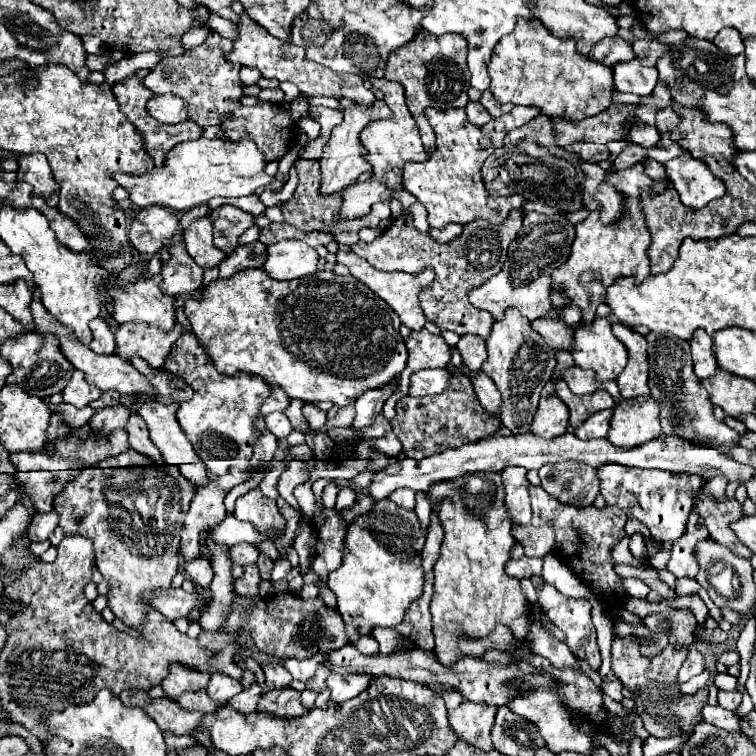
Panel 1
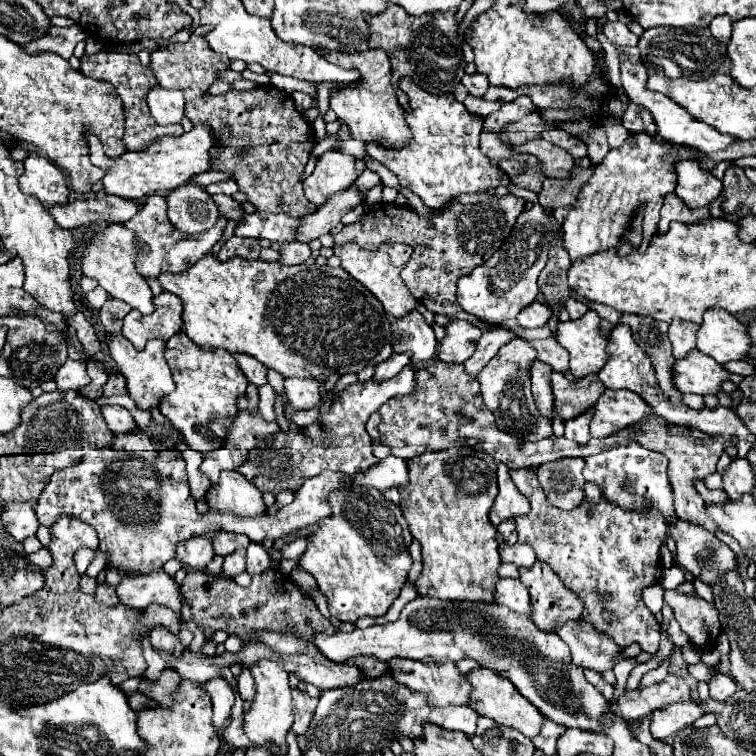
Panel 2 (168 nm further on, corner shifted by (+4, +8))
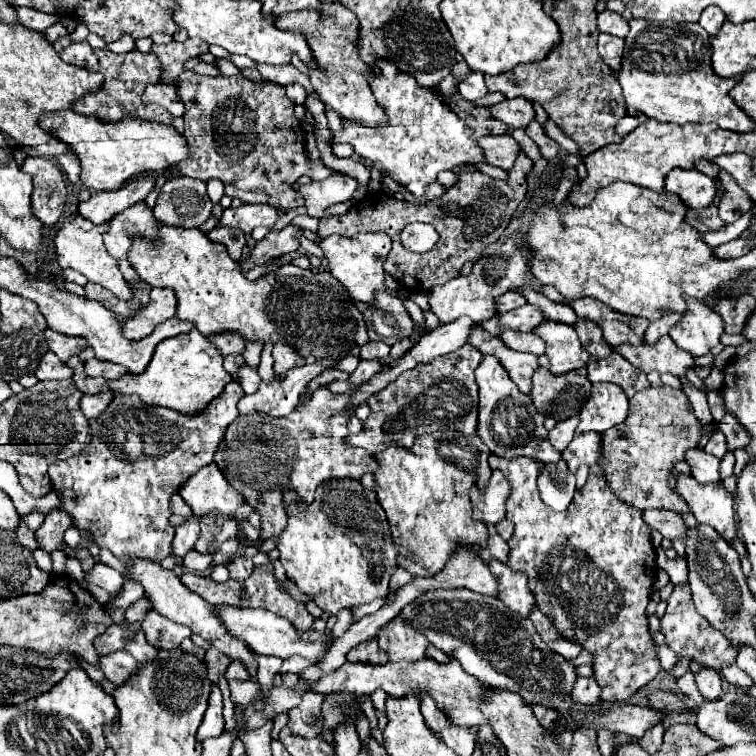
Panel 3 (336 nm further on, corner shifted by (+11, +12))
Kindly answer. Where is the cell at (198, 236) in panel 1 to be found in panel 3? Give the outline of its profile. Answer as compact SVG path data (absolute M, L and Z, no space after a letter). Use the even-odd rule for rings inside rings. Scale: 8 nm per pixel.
M177 176L161 188L153 216L171 228L199 228L209 220L211 208L205 182Z

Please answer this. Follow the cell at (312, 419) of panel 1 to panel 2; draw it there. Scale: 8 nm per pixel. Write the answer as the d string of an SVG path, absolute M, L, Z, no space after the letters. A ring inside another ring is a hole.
M286 378L284 392L290 400L294 410L308 410L320 402L318 380L300 380L300 378Z

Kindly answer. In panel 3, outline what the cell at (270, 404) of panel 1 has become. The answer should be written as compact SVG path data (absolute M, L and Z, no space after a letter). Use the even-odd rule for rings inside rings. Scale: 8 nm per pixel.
M213 336L211 342L219 348L223 356L245 354L245 340L241 340L241 336Z

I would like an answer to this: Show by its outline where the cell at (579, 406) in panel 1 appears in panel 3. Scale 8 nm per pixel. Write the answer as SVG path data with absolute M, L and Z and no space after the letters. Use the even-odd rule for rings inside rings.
M537 368L533 374L531 398L539 412L559 422L581 412L585 400L589 400L591 386L593 384L589 382L585 368L561 376L555 376L545 368Z

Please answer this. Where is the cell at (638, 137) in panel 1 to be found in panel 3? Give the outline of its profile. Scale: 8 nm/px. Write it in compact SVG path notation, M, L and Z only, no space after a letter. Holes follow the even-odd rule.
M637 114L637 116L623 116L619 122L617 122L617 132L621 136L627 136L629 132L633 132L639 124L643 124L647 120L645 114Z

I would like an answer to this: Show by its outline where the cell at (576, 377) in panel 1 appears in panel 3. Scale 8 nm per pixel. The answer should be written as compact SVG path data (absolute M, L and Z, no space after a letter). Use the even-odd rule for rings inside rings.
M505 330L505 332L501 332L501 340L517 352L531 352L531 354L537 354L537 356L545 354L545 342L533 332L525 334L525 332Z

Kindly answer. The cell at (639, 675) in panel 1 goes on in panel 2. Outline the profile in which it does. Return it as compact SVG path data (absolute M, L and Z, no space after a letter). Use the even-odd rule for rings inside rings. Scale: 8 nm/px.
M570 620L568 624L564 624L564 628L560 628L558 636L568 644L572 662L582 668L596 672L612 670L614 658L620 654L620 646L614 644L610 636L596 632L592 624L582 620Z

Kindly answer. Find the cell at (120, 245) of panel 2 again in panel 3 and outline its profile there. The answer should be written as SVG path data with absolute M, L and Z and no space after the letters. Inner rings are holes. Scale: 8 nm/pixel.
M71 216L61 230L55 236L55 248L57 248L57 262L61 268L73 268L77 272L81 272L83 276L87 276L87 280L105 286L107 290L111 290L117 298L121 300L131 300L133 290L131 286L125 282L121 270L119 270L119 262L107 252L105 244L103 244L103 234L109 230L107 224L93 224L89 220L85 220L83 216Z

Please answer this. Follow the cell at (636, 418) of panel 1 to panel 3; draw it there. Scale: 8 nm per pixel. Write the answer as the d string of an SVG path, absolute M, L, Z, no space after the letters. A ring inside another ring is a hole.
M609 382L593 384L591 396L579 414L581 422L575 432L577 434L589 430L605 432L621 424L627 418L627 410L629 410L629 400L617 384Z

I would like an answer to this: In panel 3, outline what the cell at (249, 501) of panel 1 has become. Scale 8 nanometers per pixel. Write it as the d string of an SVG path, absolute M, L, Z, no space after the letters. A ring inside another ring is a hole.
M215 462L189 476L179 492L195 516L205 516L213 510L235 516L235 512L245 504L245 498L225 480Z

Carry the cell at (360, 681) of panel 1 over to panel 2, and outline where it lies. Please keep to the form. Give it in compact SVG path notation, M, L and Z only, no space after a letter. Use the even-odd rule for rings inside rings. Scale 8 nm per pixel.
M358 656L358 658L348 660L348 664L358 666L368 678L376 678L376 676L382 676L384 672L388 672L388 664L384 664L382 660L376 660L374 656Z

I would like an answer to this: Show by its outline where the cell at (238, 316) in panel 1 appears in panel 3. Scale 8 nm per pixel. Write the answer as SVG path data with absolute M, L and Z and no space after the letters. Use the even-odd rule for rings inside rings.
M161 228L161 240L159 244L149 244L143 238L137 238L133 242L133 248L129 250L129 262L137 270L143 282L149 286L159 288L171 288L177 296L177 318L195 324L195 328L211 338L215 334L223 332L237 332L243 340L249 342L261 342L261 344L289 344L297 350L299 356L307 358L329 358L329 360L341 360L343 356L351 354L353 346L367 344L367 324L363 318L363 312L355 306L349 292L345 292L345 286L335 280L327 270L319 272L315 268L299 268L295 264L281 266L275 272L269 272L257 280L247 280L241 272L239 264L227 254L223 244L215 244L203 234L199 228Z

